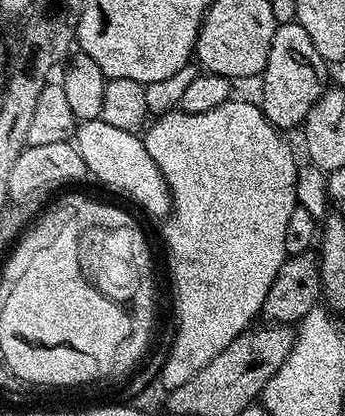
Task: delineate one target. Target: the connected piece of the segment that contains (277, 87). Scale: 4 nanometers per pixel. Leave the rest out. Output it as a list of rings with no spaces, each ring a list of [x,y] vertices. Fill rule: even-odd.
[[[294,20],[280,21],[275,27],[273,44],[269,48],[269,60],[263,69],[263,102],[261,109],[272,126],[280,131],[288,132],[302,127],[306,114],[313,109],[311,98],[315,97],[315,90],[319,88],[319,78],[315,78],[315,70],[329,70],[329,64],[313,48],[313,40],[309,40],[309,32],[301,28],[301,24]]]

